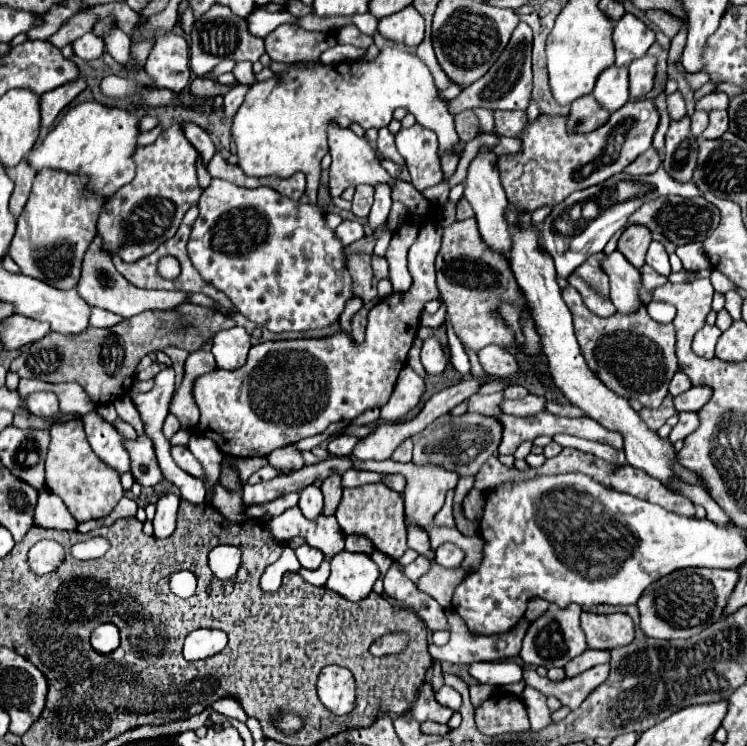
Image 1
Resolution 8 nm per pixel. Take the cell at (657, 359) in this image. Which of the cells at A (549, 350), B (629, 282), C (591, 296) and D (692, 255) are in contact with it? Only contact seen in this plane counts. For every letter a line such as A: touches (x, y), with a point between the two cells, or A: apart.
A: touches (581, 352)
B: touches (629, 312)
C: touches (587, 306)
D: apart

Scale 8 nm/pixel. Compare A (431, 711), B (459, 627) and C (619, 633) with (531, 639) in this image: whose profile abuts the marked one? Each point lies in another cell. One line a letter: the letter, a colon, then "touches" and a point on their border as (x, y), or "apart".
A: apart
B: touches (523, 638)
C: touches (583, 630)

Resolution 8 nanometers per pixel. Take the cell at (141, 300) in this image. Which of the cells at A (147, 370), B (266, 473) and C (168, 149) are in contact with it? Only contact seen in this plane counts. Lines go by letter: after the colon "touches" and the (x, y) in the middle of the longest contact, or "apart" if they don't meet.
A: apart
B: apart
C: touches (100, 245)

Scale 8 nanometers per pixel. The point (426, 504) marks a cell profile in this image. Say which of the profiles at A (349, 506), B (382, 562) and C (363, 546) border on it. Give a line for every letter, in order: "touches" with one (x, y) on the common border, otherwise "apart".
A: touches (403, 510)
B: apart
C: apart

